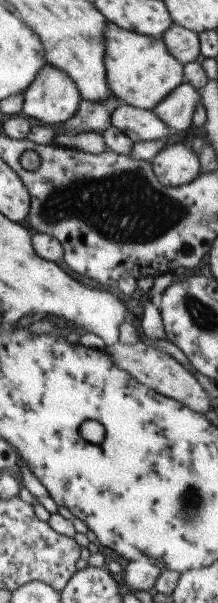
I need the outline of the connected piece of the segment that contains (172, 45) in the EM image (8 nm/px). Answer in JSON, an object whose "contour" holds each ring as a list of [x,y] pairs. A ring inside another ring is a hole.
{"contour":[[[171,24],[160,39],[165,44],[167,52],[179,62],[184,65],[188,62],[193,62],[199,56],[199,39],[198,34],[185,30],[175,24]]]}

